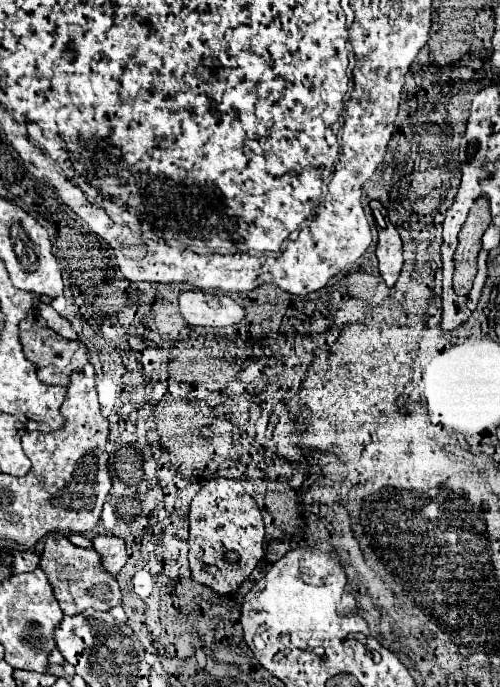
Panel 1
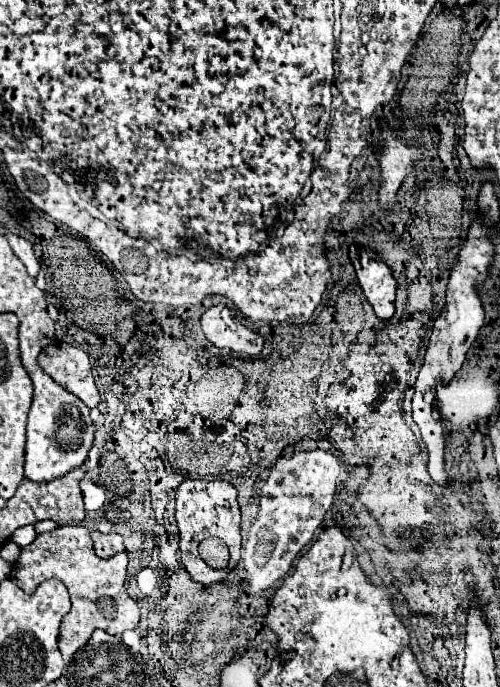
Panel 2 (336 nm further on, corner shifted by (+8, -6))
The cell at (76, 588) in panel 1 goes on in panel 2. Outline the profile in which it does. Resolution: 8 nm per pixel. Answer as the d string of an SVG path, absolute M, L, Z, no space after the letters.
M63 525L53 531L37 535L37 539L23 547L17 565L9 579L25 593L33 593L41 581L59 579L71 595L71 611L61 619L59 627L59 651L65 661L87 643L95 629L103 629L111 635L119 635L127 629L135 629L139 623L139 607L125 591L127 553L117 553L109 559L101 559L93 551L89 531L81 525Z

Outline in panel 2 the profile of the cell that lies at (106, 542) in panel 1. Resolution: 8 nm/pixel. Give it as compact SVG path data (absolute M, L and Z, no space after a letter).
M93 531L91 533L91 539L93 539L93 545L95 545L95 553L103 559L107 557L113 557L115 553L121 553L125 551L125 545L123 545L123 537L121 535L103 535L99 531Z

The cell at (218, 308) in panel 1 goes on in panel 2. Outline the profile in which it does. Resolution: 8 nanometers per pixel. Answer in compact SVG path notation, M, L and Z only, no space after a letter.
M225 305L209 307L201 315L201 327L205 337L217 347L247 355L257 355L263 349L263 337L257 331L245 327L241 317Z

